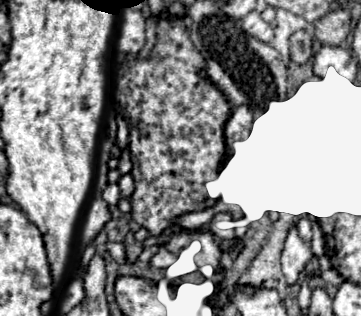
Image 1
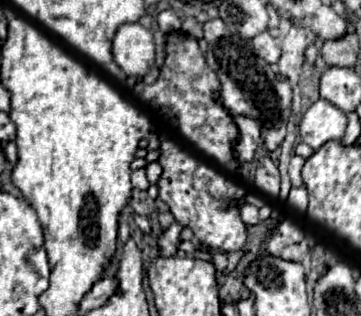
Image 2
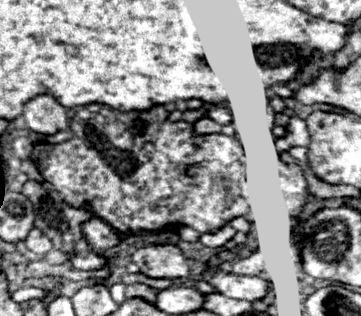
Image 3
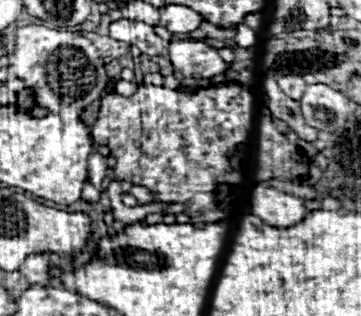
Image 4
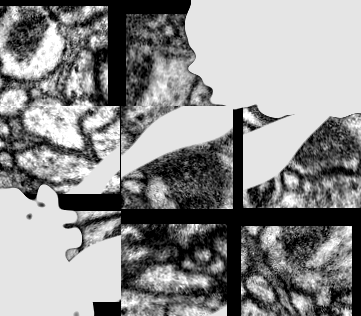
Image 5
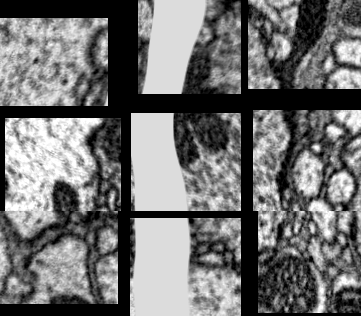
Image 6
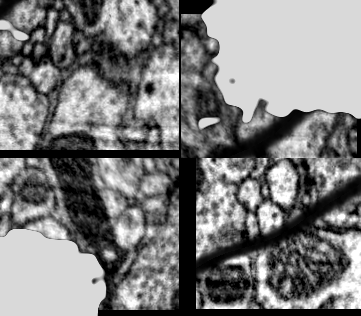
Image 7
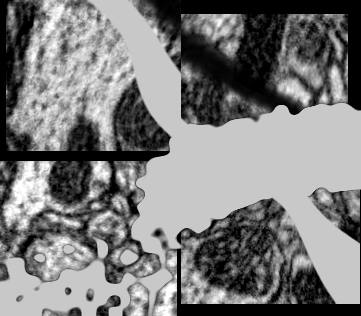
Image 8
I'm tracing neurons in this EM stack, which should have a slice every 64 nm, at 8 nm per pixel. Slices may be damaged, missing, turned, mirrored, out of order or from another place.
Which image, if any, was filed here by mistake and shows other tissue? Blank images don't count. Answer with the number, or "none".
5

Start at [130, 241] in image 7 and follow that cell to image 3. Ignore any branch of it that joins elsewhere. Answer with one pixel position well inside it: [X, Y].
[99, 234]

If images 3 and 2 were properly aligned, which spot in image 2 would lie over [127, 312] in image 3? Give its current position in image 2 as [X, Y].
[315, 162]

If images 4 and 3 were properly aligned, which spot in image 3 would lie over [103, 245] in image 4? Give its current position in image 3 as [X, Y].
[287, 66]

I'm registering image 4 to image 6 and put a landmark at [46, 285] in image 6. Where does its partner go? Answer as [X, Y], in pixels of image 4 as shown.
[43, 250]

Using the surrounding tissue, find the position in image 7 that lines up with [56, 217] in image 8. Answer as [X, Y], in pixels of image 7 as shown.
[101, 30]

